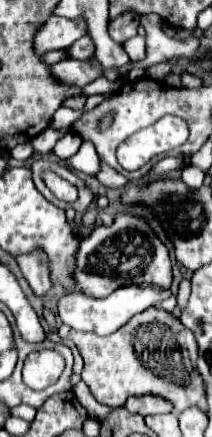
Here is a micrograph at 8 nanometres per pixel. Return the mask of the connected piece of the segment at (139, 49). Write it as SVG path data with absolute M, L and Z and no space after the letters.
M141 36L133 38L133 42L129 42L129 46L127 46L127 54L129 54L129 58L133 62L143 60L147 56L147 52L145 52L145 40Z

